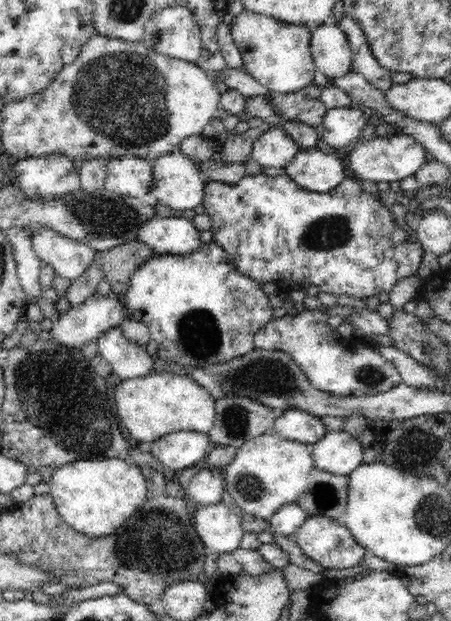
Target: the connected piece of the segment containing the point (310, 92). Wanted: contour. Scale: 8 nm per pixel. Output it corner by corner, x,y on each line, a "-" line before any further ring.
310,83
298,91
290,93
271,93
270,102
274,110
285,121
300,121
314,128
322,124
327,109
321,100
324,86

